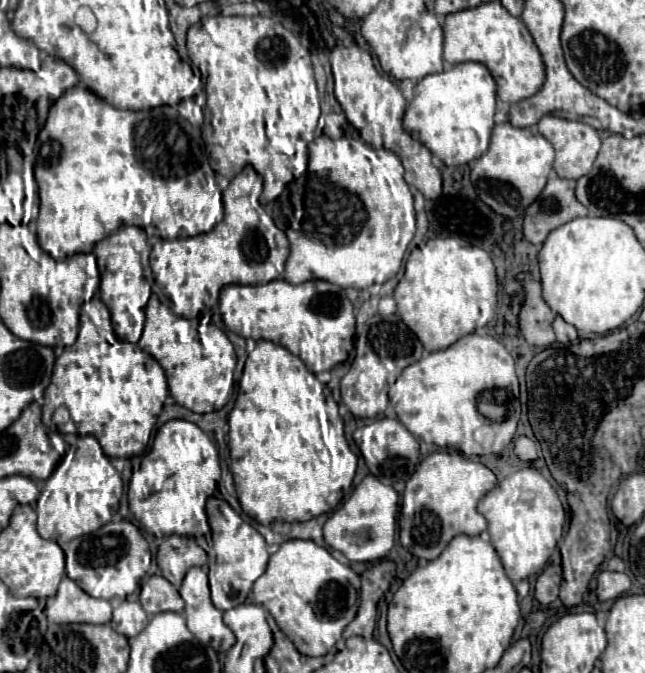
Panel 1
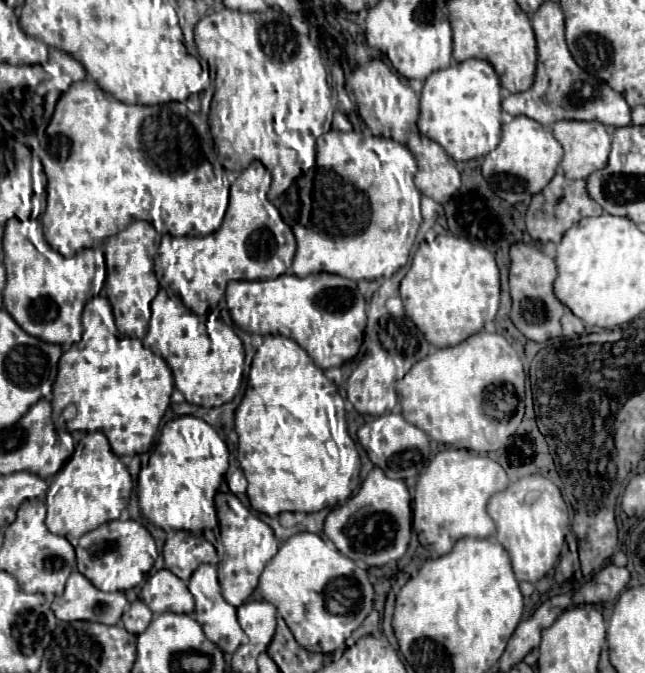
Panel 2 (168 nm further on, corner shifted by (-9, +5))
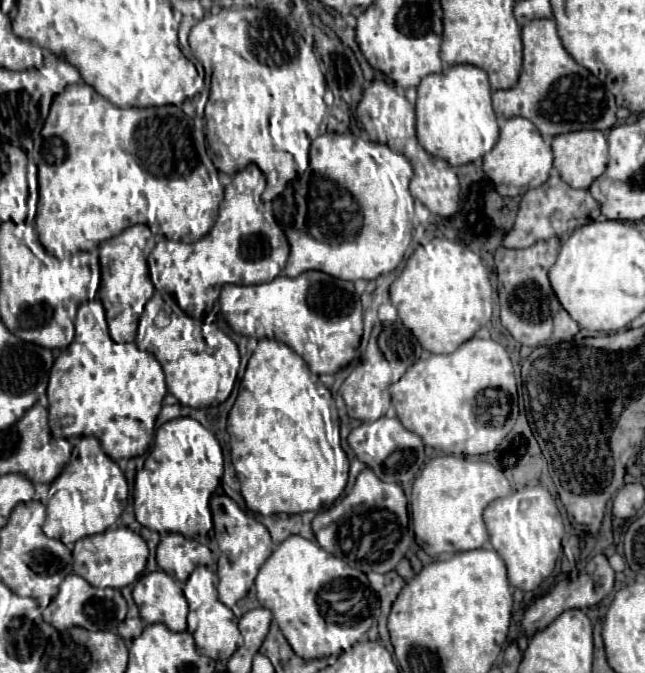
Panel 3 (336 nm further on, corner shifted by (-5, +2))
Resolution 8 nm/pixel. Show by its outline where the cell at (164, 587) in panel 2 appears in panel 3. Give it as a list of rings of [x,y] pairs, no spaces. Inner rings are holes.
[[[161,570],[143,574],[133,588],[133,600],[147,624],[163,622],[169,630],[187,630],[187,600],[181,584],[169,574]]]

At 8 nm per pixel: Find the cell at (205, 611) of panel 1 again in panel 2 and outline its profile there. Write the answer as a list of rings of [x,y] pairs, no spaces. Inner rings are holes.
[[[207,563],[199,565],[197,571],[191,575],[187,587],[191,595],[195,597],[195,619],[203,627],[203,633],[207,635],[207,639],[211,639],[223,653],[233,653],[239,645],[247,643],[247,635],[239,627],[235,607],[229,605],[221,595],[219,581],[217,581],[217,569],[213,565],[207,565]]]

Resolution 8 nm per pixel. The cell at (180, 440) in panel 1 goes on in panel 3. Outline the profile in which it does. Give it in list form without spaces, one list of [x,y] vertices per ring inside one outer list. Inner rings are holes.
[[[175,418],[159,426],[153,452],[135,477],[135,518],[160,534],[179,532],[185,538],[206,535],[213,527],[209,501],[223,476],[222,448],[214,433],[193,418]]]

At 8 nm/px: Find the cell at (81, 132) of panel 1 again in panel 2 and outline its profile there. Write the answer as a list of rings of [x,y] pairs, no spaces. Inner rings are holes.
[[[79,81],[71,85],[71,89],[67,93],[61,95],[61,99],[57,101],[51,123],[47,127],[47,135],[49,135],[49,145],[47,145],[47,153],[51,159],[43,159],[43,169],[47,175],[47,209],[40,218],[41,226],[45,231],[45,239],[47,243],[59,251],[65,257],[71,257],[75,253],[87,249],[87,247],[99,247],[103,245],[103,241],[119,231],[123,231],[129,223],[137,220],[149,221],[151,225],[160,234],[169,235],[193,235],[193,237],[201,237],[201,235],[209,235],[213,231],[219,229],[225,211],[229,204],[229,187],[224,185],[222,175],[225,170],[223,167],[213,167],[213,164],[205,160],[203,162],[203,147],[201,147],[201,137],[199,137],[199,125],[201,125],[201,117],[197,113],[191,113],[183,103],[171,103],[171,105],[127,105],[121,103],[117,99],[107,99],[111,95],[103,93],[101,87],[95,81]]]

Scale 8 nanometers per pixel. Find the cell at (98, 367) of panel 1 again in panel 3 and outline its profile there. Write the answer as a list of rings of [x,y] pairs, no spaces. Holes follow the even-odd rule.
[[[99,300],[83,302],[77,310],[75,318],[75,340],[65,352],[61,352],[51,368],[47,386],[47,398],[49,400],[48,413],[51,418],[65,418],[61,422],[65,438],[71,436],[95,436],[99,438],[105,454],[113,460],[121,458],[135,458],[145,455],[154,438],[155,418],[161,410],[161,402],[167,394],[165,376],[155,360],[153,354],[139,350],[135,344],[117,344],[111,340],[107,322],[105,322],[105,310]]]

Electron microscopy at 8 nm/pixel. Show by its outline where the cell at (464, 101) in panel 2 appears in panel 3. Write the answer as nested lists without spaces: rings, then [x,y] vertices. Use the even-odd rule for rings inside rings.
[[[457,64],[439,74],[429,74],[417,86],[417,138],[419,144],[435,158],[447,160],[451,166],[469,164],[473,160],[483,158],[499,138],[497,118],[491,106],[491,88],[487,74],[471,64]]]

